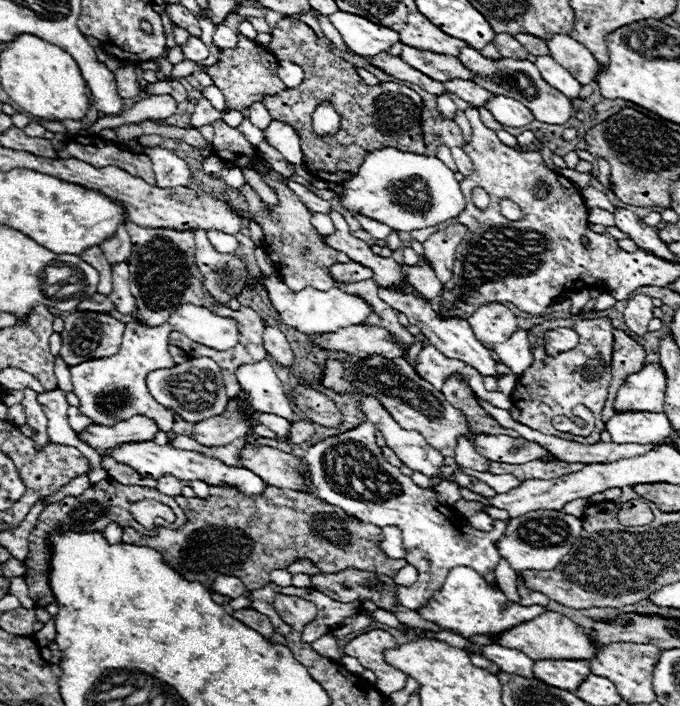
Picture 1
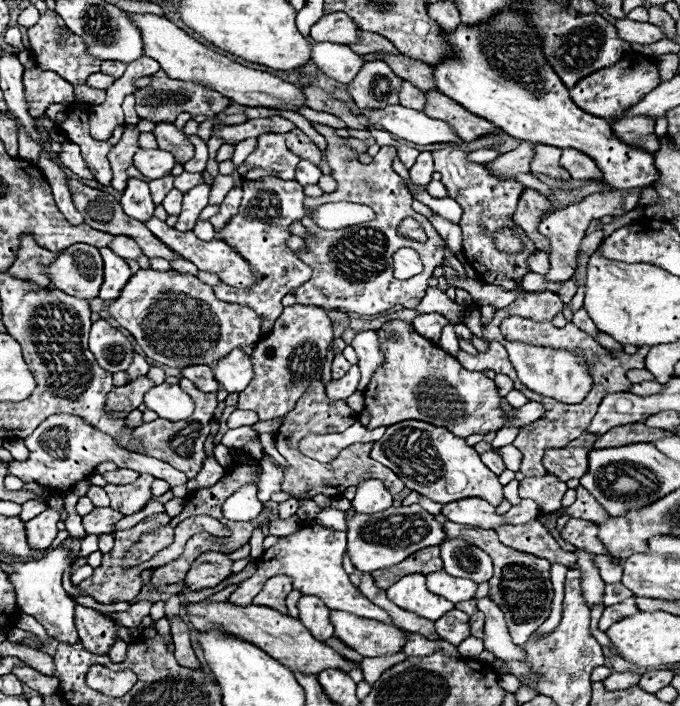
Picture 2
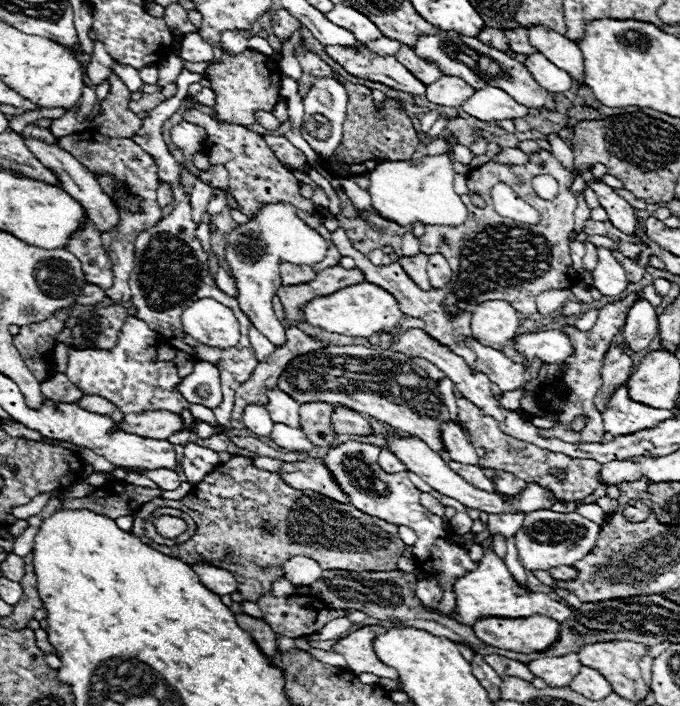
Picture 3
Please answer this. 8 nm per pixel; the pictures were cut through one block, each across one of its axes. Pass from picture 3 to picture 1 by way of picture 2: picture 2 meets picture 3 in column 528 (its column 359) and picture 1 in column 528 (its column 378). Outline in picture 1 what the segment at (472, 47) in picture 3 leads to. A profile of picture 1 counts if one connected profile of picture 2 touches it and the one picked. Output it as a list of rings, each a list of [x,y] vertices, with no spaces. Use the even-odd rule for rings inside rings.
[[[466,46],[464,52],[460,52],[458,60],[464,60],[464,64],[468,64],[468,68],[472,68],[472,72],[476,72],[476,80],[474,80],[476,84],[488,88],[494,94],[504,94],[504,96],[512,96],[514,100],[520,100],[522,104],[526,104],[532,110],[532,114],[538,122],[566,124],[574,114],[572,102],[560,90],[556,90],[548,82],[544,82],[536,64],[532,64],[528,60],[488,60],[470,46]]]

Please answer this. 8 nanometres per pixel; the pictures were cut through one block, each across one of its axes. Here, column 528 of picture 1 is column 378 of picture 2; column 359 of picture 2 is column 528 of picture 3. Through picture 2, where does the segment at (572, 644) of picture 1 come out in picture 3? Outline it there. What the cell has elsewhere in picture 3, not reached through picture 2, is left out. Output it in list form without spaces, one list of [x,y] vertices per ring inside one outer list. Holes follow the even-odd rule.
[[[488,616],[488,620],[476,620],[474,624],[474,632],[484,644],[522,654],[548,648],[558,638],[558,630],[560,624],[548,616],[528,616],[524,620],[496,620],[496,616]]]

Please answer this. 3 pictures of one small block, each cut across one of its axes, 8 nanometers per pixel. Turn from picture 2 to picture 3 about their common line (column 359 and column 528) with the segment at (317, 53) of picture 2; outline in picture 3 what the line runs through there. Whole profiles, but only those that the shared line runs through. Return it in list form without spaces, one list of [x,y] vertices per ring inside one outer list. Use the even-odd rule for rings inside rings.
[[[540,52],[528,54],[524,60],[524,66],[528,68],[528,72],[532,72],[532,78],[548,88],[550,92],[564,92],[572,86],[572,78],[568,72],[560,70],[558,66],[554,66],[546,56],[542,56]]]

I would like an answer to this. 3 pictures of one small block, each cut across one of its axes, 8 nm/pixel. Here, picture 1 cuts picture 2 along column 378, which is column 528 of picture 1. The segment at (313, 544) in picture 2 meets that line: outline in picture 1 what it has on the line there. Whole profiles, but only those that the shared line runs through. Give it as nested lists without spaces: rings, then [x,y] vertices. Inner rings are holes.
[[[456,566],[454,570],[448,572],[442,588],[438,592],[434,592],[432,600],[424,606],[420,606],[416,610],[424,620],[434,622],[440,628],[458,632],[464,638],[482,634],[482,636],[500,636],[502,632],[524,624],[536,616],[540,616],[542,612],[546,612],[546,608],[542,606],[520,606],[520,604],[512,604],[504,592],[500,590],[492,590],[484,578],[466,566]]]

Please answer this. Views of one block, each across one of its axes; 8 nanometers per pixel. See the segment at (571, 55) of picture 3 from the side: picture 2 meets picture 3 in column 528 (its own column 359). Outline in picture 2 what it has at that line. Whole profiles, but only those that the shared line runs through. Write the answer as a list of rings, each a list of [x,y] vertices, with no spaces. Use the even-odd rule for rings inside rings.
[[[332,12],[322,16],[312,28],[310,36],[316,42],[332,42],[332,44],[358,44],[360,42],[360,28],[344,14],[344,12]]]

